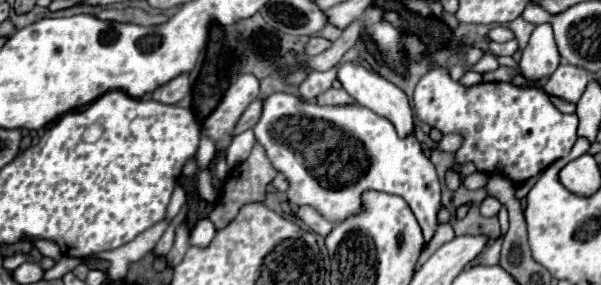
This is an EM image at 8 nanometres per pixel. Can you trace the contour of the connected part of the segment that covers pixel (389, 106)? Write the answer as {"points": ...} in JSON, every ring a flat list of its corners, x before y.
{"points":[[346,62,346,64,338,66,338,80,342,82,342,88,348,94,352,94,352,98,358,104,362,104,362,106,374,110,376,114,388,118,396,126,396,132,400,134,400,138,414,134,414,108,412,108,408,96,404,94,404,90,400,90,396,84,392,84,390,80,386,80,386,78,366,70,364,66,354,64,354,62]]}

